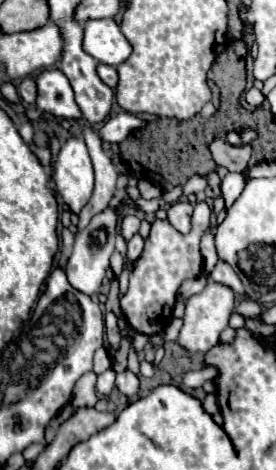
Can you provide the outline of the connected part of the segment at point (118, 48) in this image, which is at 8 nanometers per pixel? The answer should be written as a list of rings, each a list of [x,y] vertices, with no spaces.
[[[112,18],[88,20],[84,26],[84,50],[98,62],[118,66],[130,54],[132,46]]]

